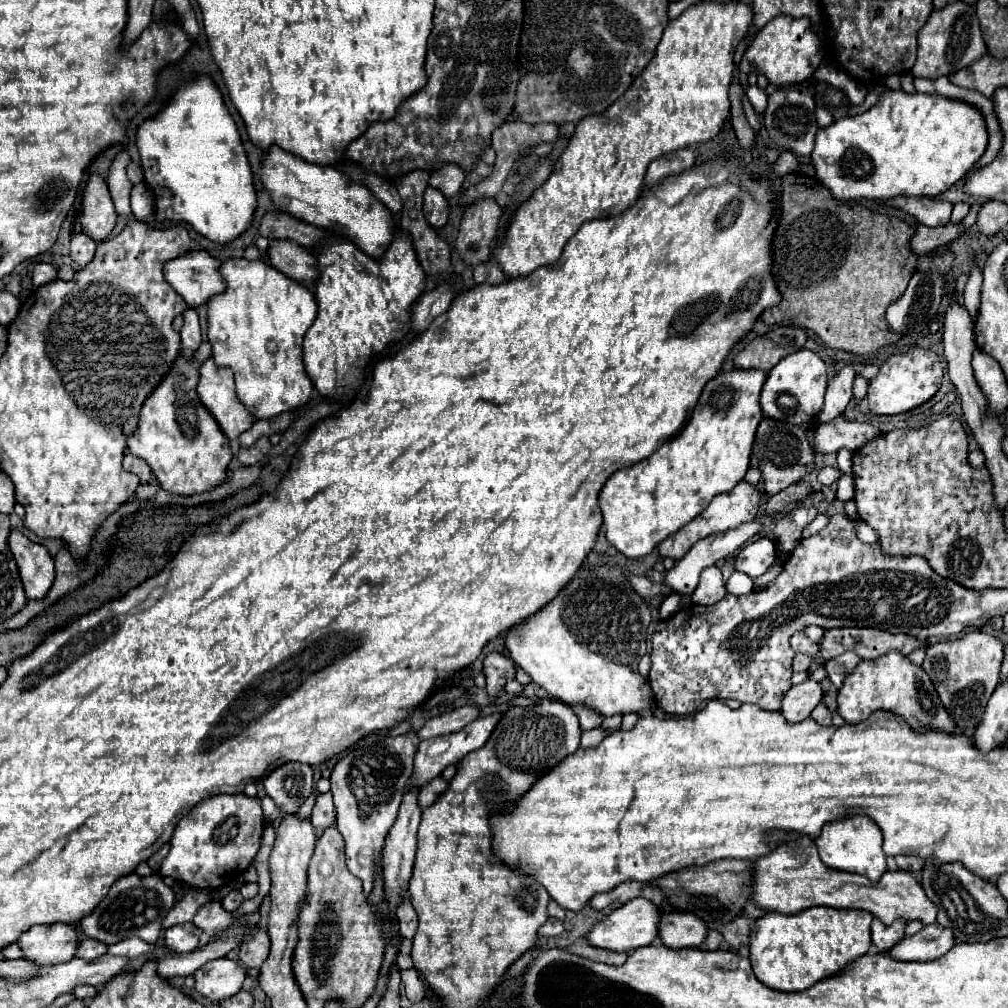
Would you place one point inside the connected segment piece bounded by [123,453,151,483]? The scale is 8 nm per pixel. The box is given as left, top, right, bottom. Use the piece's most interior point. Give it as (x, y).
(131, 463)

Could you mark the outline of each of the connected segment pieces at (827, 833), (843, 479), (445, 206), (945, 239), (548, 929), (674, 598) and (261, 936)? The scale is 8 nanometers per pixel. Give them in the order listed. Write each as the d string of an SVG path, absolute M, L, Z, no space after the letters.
M847 815L843 819L825 823L819 837L815 837L815 845L819 849L821 861L827 867L859 873L865 875L871 881L881 879L881 875L887 871L885 865L885 853L883 853L883 835L881 829L867 817L867 815Z
M842 475L837 479L837 499L839 501L845 501L845 499L854 498L854 479L851 475Z
M427 187L423 195L423 213L431 227L441 229L449 217L449 203L441 191L435 187Z
M947 223L945 227L939 227L939 229L919 225L911 237L911 249L921 255L927 251L933 251L935 247L953 243L955 239L959 239L959 233L961 233L961 225Z
M549 917L547 919L547 923L539 929L539 935L547 935L547 937L553 937L553 935L559 935L561 933L561 921L557 921L557 919L553 919L553 917Z
M669 595L669 597L663 601L663 605L659 607L659 619L669 619L673 613L677 613L679 601L681 601L679 595Z
M261 931L253 939L249 939L247 943L241 945L239 959L245 967L261 967L265 963L265 959L269 957L269 947L271 947L269 935L267 935L267 931Z

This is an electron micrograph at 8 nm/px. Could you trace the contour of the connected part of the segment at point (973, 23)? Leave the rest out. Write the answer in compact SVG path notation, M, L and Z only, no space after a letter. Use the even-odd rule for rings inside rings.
M955 1L939 11L933 11L929 15L927 23L921 27L913 75L923 77L923 79L937 79L943 75L951 75L951 73L957 73L957 71L969 67L973 61L981 59L985 53L987 53L987 47L981 37L975 7L973 5L967 7L965 3Z

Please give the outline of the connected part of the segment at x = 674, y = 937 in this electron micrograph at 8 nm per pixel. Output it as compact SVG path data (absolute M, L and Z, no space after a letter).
M663 913L659 937L673 949L699 947L707 939L707 925L693 913Z

